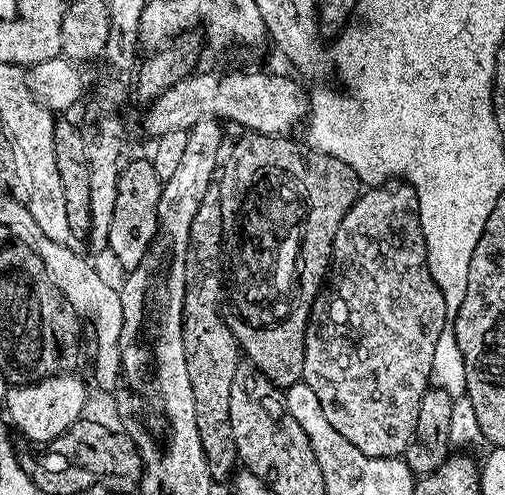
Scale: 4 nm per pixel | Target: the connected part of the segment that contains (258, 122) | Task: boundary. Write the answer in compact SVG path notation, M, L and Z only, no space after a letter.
M235 71L232 75L198 75L192 73L186 79L177 81L165 93L158 95L156 99L150 100L147 116L143 119L143 127L151 134L151 137L158 137L165 133L174 131L187 131L197 121L202 119L218 119L228 124L236 123L248 132L257 135L286 135L290 136L295 126L304 122L309 110L309 95L302 91L293 80L287 75L270 75L267 71Z

